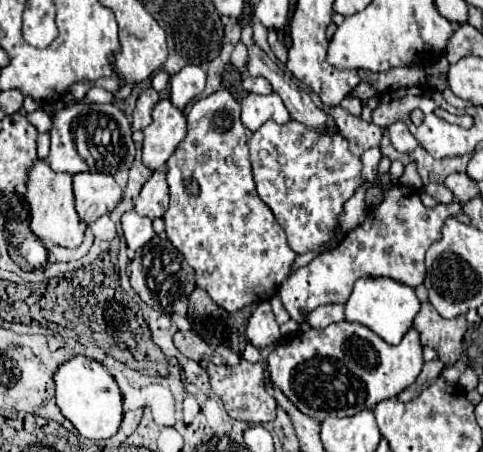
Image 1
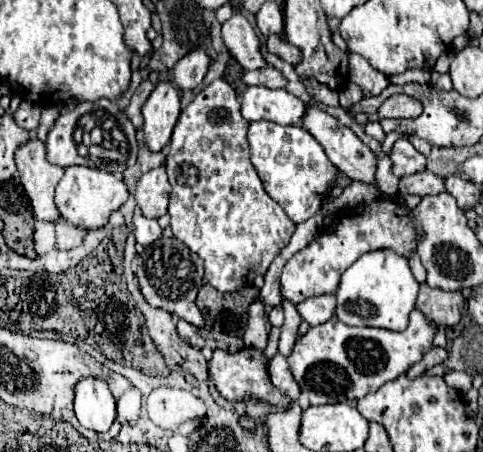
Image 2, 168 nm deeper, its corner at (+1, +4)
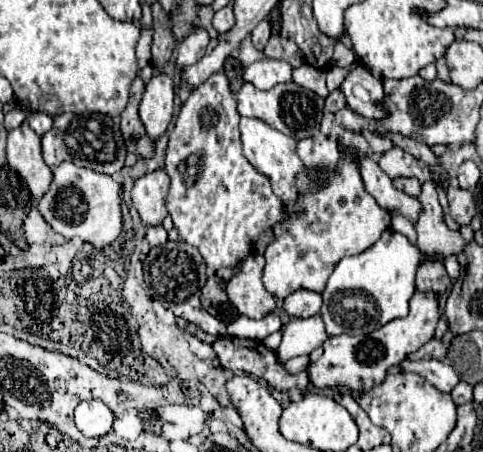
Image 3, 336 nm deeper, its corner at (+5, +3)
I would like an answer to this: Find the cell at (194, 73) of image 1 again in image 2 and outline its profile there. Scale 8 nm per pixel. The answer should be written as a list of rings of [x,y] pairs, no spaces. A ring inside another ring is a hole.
[[[198,48],[194,52],[190,52],[188,56],[184,56],[182,60],[178,60],[178,64],[174,66],[174,82],[178,86],[178,90],[194,90],[198,84],[202,84],[206,72],[210,66],[210,58],[208,54]]]

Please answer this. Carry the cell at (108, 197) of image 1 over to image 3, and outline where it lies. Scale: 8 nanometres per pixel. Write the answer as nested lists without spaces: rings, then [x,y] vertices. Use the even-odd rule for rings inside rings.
[[[64,161],[52,169],[52,183],[48,191],[38,199],[38,211],[46,223],[62,237],[80,237],[90,243],[96,251],[110,247],[122,231],[122,209],[120,209],[122,187],[110,175],[96,173],[92,169],[76,167],[72,161]]]

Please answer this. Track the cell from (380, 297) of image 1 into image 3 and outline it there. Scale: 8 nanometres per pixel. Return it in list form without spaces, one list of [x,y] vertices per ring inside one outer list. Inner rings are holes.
[[[386,229],[370,249],[352,257],[344,257],[334,267],[326,289],[322,291],[324,303],[320,315],[326,325],[326,333],[368,335],[396,317],[406,317],[408,301],[416,291],[416,269],[424,259],[426,255],[414,243],[392,229]],[[362,313],[366,319],[362,319]]]

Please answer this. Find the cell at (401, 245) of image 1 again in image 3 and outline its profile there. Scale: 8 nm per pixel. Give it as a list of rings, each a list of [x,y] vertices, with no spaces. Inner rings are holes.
[[[328,137],[300,139],[296,145],[296,153],[304,163],[302,177],[298,177],[298,201],[294,201],[294,205],[284,205],[282,221],[270,227],[270,231],[274,233],[274,241],[264,251],[266,265],[262,271],[262,281],[266,289],[280,301],[296,289],[310,289],[322,293],[334,265],[342,257],[366,251],[390,227],[390,211],[382,209],[362,185],[358,157],[350,157],[350,153],[346,153],[346,149],[338,145],[338,141]]]

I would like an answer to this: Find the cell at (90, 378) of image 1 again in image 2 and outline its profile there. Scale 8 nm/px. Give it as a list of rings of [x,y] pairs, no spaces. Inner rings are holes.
[[[82,378],[74,384],[74,414],[78,422],[94,432],[108,432],[116,418],[116,400],[104,380],[98,378]]]

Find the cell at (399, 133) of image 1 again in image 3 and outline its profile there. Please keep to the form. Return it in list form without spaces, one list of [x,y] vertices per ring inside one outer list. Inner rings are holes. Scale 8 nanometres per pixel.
[[[394,147],[394,149],[386,151],[378,159],[378,165],[382,167],[382,171],[390,179],[396,179],[396,177],[414,177],[414,179],[418,179],[422,183],[432,179],[430,169],[422,161],[418,161],[414,155],[402,151],[400,147]]]

